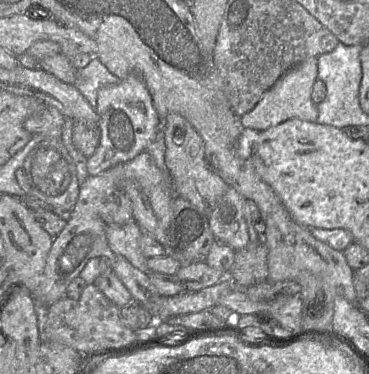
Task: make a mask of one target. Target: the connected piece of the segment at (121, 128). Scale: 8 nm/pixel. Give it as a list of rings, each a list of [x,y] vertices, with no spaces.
[[[133,72],[118,84],[102,87],[98,91],[99,144],[94,154],[87,158],[88,175],[96,176],[111,167],[126,163],[145,152],[155,140],[160,119],[153,99],[142,77]]]

